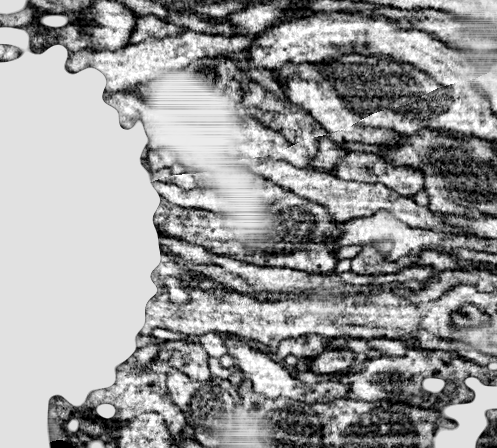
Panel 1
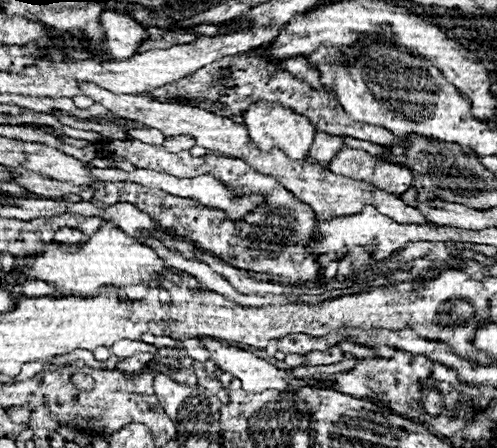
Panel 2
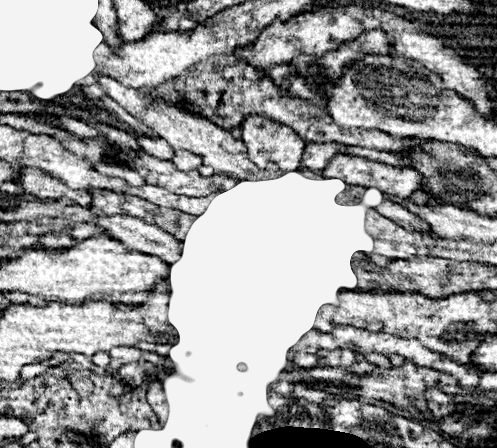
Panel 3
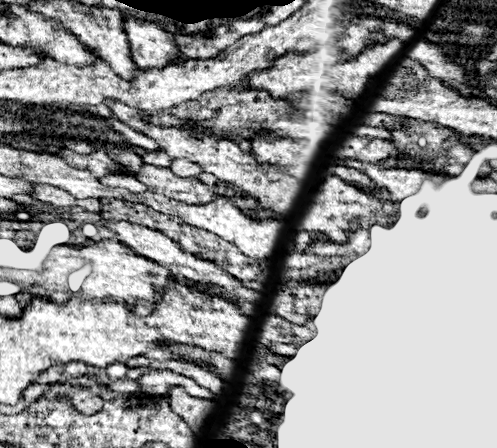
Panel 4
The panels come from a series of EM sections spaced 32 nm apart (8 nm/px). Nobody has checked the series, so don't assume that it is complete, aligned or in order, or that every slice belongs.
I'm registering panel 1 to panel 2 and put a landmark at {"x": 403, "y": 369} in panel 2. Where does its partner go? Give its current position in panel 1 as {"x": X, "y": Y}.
{"x": 419, "y": 363}

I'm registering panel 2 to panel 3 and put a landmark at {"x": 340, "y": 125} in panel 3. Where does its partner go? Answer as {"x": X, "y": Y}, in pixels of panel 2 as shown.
{"x": 351, "y": 117}

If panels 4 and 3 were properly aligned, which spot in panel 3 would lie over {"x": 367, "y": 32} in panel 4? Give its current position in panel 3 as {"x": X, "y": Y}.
{"x": 352, "y": 19}

